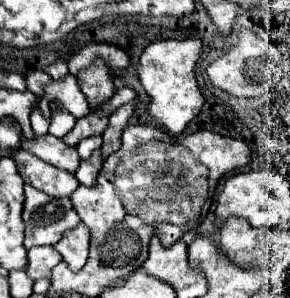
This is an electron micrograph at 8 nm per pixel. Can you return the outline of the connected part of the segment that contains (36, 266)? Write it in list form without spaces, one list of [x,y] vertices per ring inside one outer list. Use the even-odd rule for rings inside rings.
[[[50,245],[44,247],[32,247],[28,251],[28,277],[42,279],[42,277],[50,277],[52,269],[62,261],[62,255],[58,255],[58,251]]]

